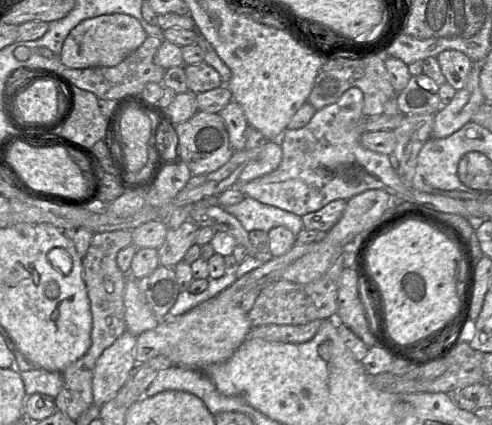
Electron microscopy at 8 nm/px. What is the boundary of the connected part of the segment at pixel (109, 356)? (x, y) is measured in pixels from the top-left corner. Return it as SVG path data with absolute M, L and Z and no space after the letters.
M124 332L96 361L92 377L93 403L102 406L125 385L136 365L134 348L137 337Z

